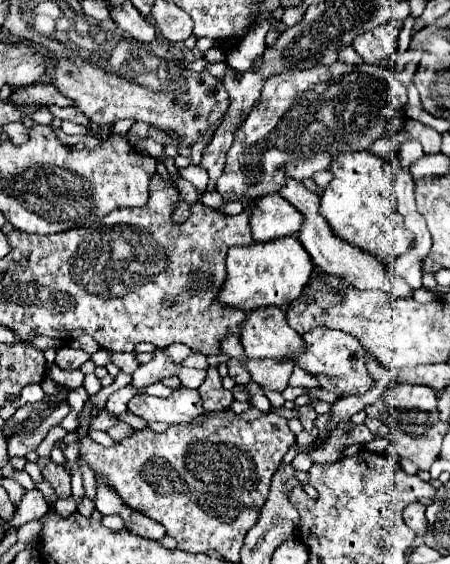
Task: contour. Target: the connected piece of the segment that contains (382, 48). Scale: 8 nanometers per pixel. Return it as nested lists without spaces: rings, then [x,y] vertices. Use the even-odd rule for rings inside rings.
[[[387,22],[385,26],[377,26],[353,40],[355,52],[367,64],[381,64],[381,60],[393,56],[397,52],[397,34],[399,26]]]

